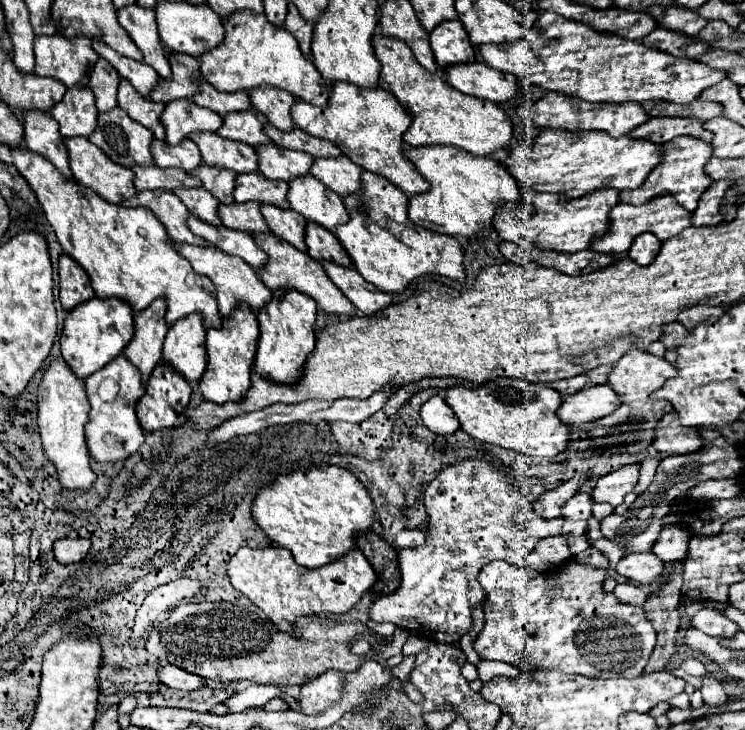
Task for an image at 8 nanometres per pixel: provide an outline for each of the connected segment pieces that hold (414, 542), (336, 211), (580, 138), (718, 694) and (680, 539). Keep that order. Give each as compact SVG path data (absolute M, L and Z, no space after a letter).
M412 529L412 531L402 531L396 535L394 539L394 547L400 551L400 549L414 549L418 545L424 545L426 541L426 533L420 531L420 529Z
M298 177L290 181L288 201L296 213L328 231L334 231L350 219L342 197L326 189L316 177Z
M545 128L536 139L528 139L514 148L506 159L506 167L520 187L582 197L604 187L616 187L620 191L636 189L658 161L662 161L662 145L652 141L640 141L634 137L614 139L602 131L566 133L560 129Z
M710 673L702 675L700 693L704 697L704 703L708 703L708 705L718 705L718 703L724 703L728 699L728 695L724 693L722 683L714 675L710 675Z
M676 525L664 527L652 547L652 553L658 555L666 563L682 561L688 551L688 541L690 541L690 535L686 529L676 527Z

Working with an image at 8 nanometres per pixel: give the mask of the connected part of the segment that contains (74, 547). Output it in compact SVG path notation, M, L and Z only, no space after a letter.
M66 537L66 539L58 539L54 543L54 557L58 563L64 563L64 565L78 563L86 557L88 549L90 549L90 539L80 539L80 537L68 539Z

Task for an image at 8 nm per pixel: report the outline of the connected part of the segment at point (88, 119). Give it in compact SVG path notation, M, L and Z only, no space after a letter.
M86 87L68 89L64 99L58 105L54 105L50 115L60 123L60 135L66 139L90 137L98 121L94 95Z

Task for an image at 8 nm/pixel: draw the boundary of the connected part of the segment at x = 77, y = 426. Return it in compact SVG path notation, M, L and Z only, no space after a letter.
M54 359L38 387L38 429L46 459L56 467L58 481L64 489L90 491L96 483L96 473L90 469L90 455L84 441L84 423L88 421L90 403L86 399L84 381L80 381L62 359Z

